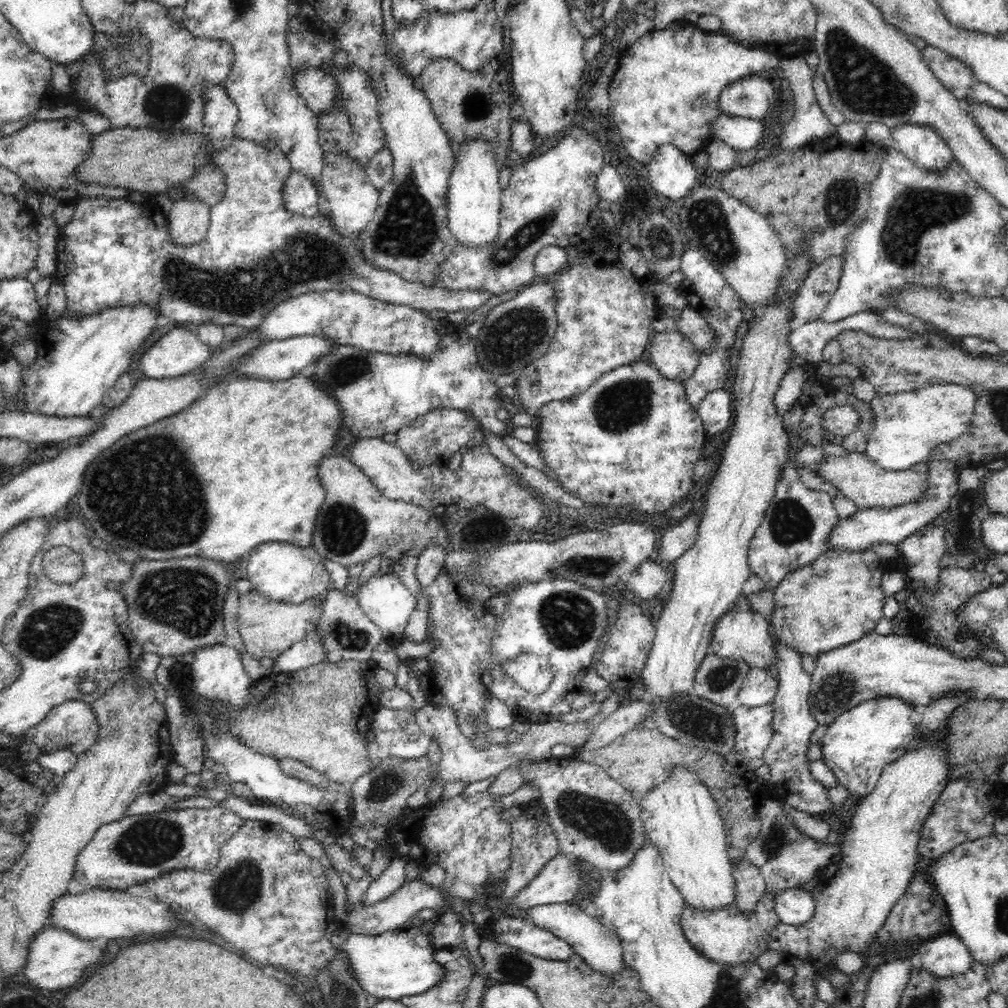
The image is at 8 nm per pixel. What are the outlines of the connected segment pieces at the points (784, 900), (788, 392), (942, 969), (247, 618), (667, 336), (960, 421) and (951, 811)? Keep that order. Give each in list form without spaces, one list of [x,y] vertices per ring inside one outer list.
[[[801,888],[783,890],[775,897],[776,913],[782,924],[804,924],[814,916],[815,908],[814,895]]]
[[[804,363],[797,367],[791,368],[782,376],[782,382],[778,386],[777,394],[775,395],[774,407],[778,413],[784,413],[795,404],[796,400],[802,393],[802,386],[804,382],[810,378],[810,373],[804,368],[812,368],[814,372],[814,364]]]
[[[938,934],[922,942],[918,955],[922,969],[938,978],[962,974],[974,962],[968,947],[956,934]]]
[[[250,591],[239,598],[238,626],[245,650],[258,660],[274,660],[300,642],[312,629],[322,614],[323,596],[305,600],[300,604],[279,603],[258,591]]]
[[[679,331],[654,333],[648,344],[650,362],[667,379],[685,384],[699,361],[694,344]]]
[[[959,384],[928,385],[916,392],[876,395],[870,402],[875,418],[873,427],[867,436],[864,453],[870,460],[887,471],[908,470],[914,464],[924,463],[935,446],[961,438],[970,430],[976,402],[977,395],[970,388]]]
[[[951,780],[946,785],[926,822],[922,824],[918,840],[919,856],[935,860],[966,840],[976,840],[980,836],[992,836],[995,833],[994,820],[998,812],[994,812],[992,800],[982,790],[984,786],[986,784],[980,780]]]

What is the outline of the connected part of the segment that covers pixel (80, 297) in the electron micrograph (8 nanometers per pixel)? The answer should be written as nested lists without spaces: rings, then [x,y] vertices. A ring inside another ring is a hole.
[[[234,138],[233,141],[222,152],[218,152],[212,158],[212,165],[218,167],[226,179],[226,192],[222,194],[222,198],[211,207],[210,210],[210,226],[206,236],[197,243],[194,243],[192,248],[180,248],[176,243],[170,239],[168,232],[169,221],[164,215],[164,211],[160,209],[155,202],[154,196],[147,196],[145,203],[132,203],[126,199],[109,199],[104,197],[90,197],[73,201],[75,207],[72,218],[68,221],[65,228],[59,232],[57,256],[58,266],[55,273],[56,280],[58,280],[65,289],[66,306],[68,313],[77,312],[85,316],[96,314],[101,310],[113,306],[135,305],[136,303],[154,303],[158,305],[163,321],[174,321],[178,324],[216,324],[218,326],[238,325],[246,328],[258,328],[258,326],[266,319],[266,315],[278,304],[286,300],[301,296],[308,292],[326,292],[336,290],[337,292],[344,292],[350,290],[356,294],[362,294],[375,300],[382,300],[382,303],[401,304],[414,307],[425,312],[431,310],[444,310],[447,312],[456,312],[457,310],[473,311],[482,304],[486,303],[493,295],[487,291],[459,291],[448,292],[441,287],[427,287],[418,282],[407,282],[394,272],[387,272],[380,268],[375,268],[369,264],[368,260],[363,256],[362,251],[356,246],[356,238],[352,235],[343,234],[337,230],[334,221],[322,217],[318,214],[313,217],[306,218],[305,216],[294,214],[286,207],[282,201],[282,188],[287,176],[292,172],[290,167],[290,159],[282,153],[281,149],[276,146],[267,148],[260,143]]]

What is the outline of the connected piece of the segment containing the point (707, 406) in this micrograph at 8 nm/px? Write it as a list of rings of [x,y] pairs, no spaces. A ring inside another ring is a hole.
[[[721,389],[707,395],[697,409],[708,436],[714,436],[730,426],[732,420],[732,398]]]

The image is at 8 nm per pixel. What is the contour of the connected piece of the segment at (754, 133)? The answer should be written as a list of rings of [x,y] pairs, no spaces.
[[[720,114],[710,124],[710,135],[712,140],[720,139],[742,154],[762,142],[764,126],[761,120]]]

